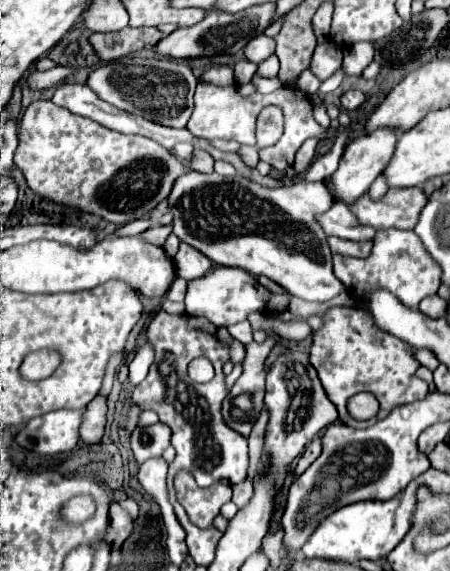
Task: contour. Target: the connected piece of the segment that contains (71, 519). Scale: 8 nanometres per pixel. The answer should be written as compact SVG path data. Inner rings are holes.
M78 495L78 497L72 497L68 503L62 505L60 513L62 513L62 519L70 525L78 525L82 521L86 521L88 517L92 517L92 513L96 511L94 509L96 503L92 501L92 497L88 495Z

